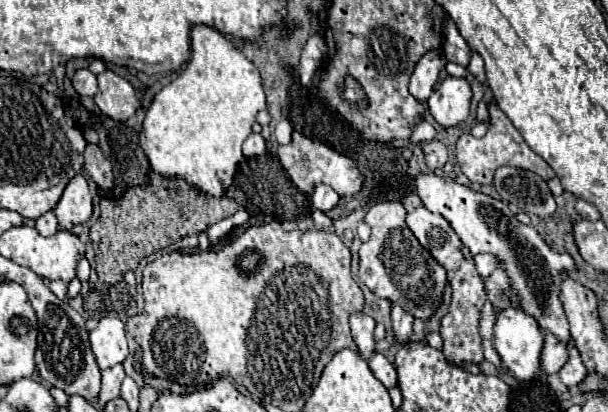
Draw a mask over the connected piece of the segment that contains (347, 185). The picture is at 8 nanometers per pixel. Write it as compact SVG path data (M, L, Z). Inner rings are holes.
M293 133L291 143L279 145L279 161L281 161L283 169L289 173L295 187L307 195L313 191L313 187L317 183L331 185L339 197L351 197L363 189L363 175L357 169L355 159L331 149L329 145L325 145L321 141L313 141L301 133Z

